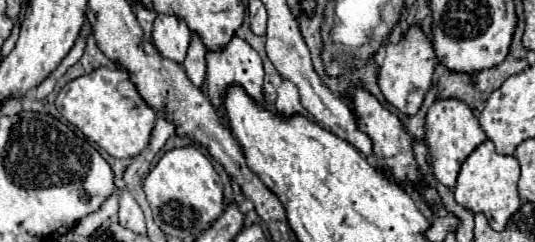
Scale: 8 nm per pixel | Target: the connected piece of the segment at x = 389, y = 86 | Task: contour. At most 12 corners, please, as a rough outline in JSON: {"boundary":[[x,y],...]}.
{"boundary":[[418,28],[388,44],[386,102],[414,116],[438,60]]}

